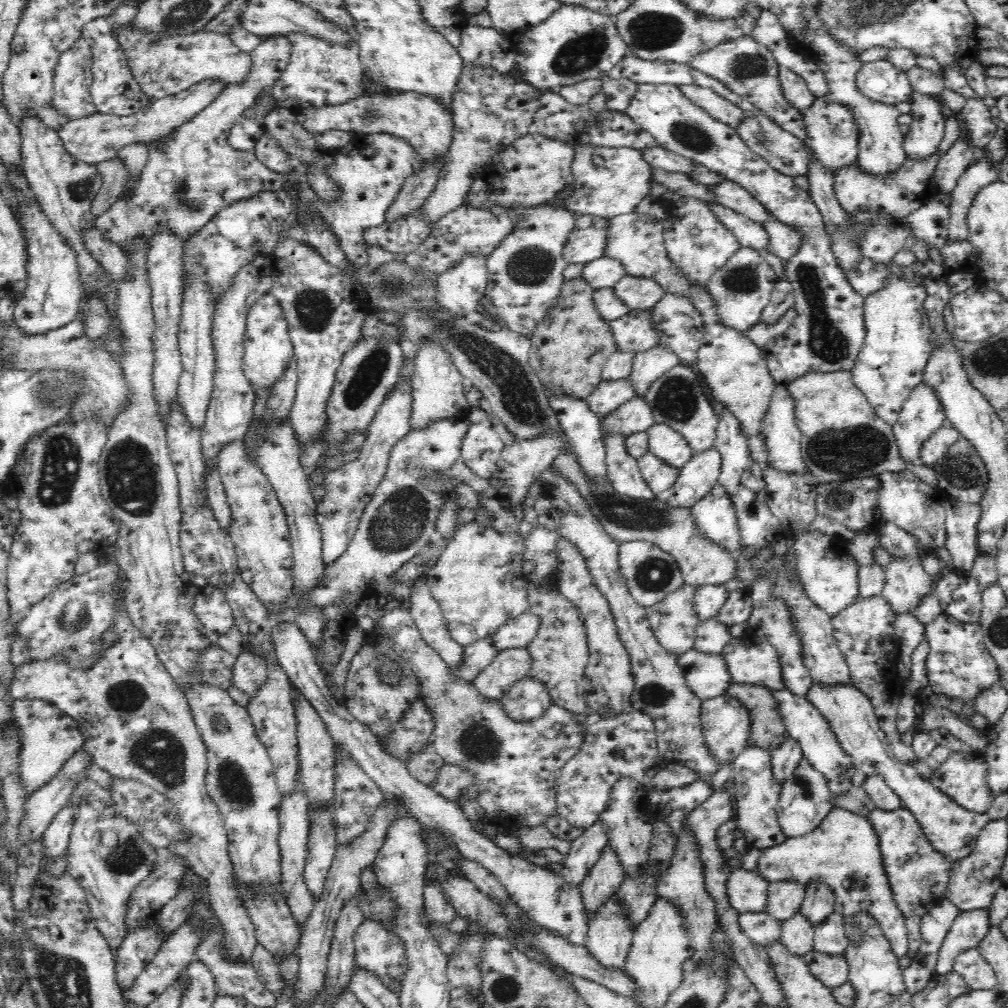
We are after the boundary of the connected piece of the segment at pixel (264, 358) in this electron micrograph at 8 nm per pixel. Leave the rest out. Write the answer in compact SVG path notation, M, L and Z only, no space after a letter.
M264 293L249 308L244 342L243 371L253 388L274 386L276 378L286 370L292 360L293 344L289 335L289 324L278 299L271 293Z

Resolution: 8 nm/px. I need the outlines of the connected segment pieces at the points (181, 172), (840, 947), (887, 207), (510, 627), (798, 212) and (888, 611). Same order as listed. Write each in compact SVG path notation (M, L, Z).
M284 35L266 37L258 45L250 52L252 67L242 82L227 84L212 101L212 104L201 110L192 120L181 124L175 133L163 142L163 145L156 147L156 143L148 144L149 159L136 188L133 190L132 198L128 202L127 200L118 200L94 222L95 227L108 240L121 247L136 236L143 236L149 242L152 238L152 232L160 224L167 224L167 227L175 232L180 240L184 241L188 238L188 234L197 233L210 222L212 216L218 214L222 208L228 207L232 202L254 197L264 190L279 192L282 188L280 173L272 172L272 169L262 164L254 151L236 150L228 140L232 127L244 116L244 110L253 105L258 94L270 90L289 64L292 45Z
M838 912L828 916L821 924L815 927L814 951L828 955L845 955L849 939L846 935L845 918Z
M939 148L926 158L906 159L904 164L890 172L890 174L872 174L859 167L857 160L848 166L840 166L833 171L834 186L837 200L849 214L854 214L858 208L869 208L877 210L884 216L905 217L912 214L927 202L937 192L932 189L932 178L942 155L939 155Z
M529 611L511 618L493 634L495 647L504 650L514 646L527 646L536 638L540 625L541 616Z
M639 84L636 94L632 97L630 106L624 112L638 126L648 131L656 142L684 158L692 160L696 165L702 165L728 180L740 183L754 198L758 199L773 216L773 220L785 222L791 227L803 232L804 242L800 250L787 260L789 281L795 290L795 305L797 316L789 328L780 335L771 338L760 347L766 366L776 385L792 384L793 380L810 373L851 371L856 366L858 355L865 341L865 298L858 295L848 282L840 263L832 250L832 242L826 235L824 219L810 192L802 190L794 183L794 176L782 174L767 160L754 154L748 145L740 138L735 128L719 120L714 120L703 108L696 106L684 96L680 86L676 84Z
M881 595L858 597L836 615L832 615L834 638L838 648L848 663L852 685L859 688L874 705L874 712L881 729L886 733L891 750L902 762L911 763L916 756L911 746L902 739L897 727L897 708L902 694L904 680L897 672L899 638L894 632L897 612L892 610L888 601Z

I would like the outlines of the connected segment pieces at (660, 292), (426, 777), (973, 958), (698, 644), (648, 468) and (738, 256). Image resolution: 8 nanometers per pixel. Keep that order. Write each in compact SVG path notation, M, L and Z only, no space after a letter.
M626 275L614 286L615 293L629 310L642 310L642 308L654 308L657 302L666 294L661 284L652 278Z
M426 744L426 746L420 746L418 752L410 751L405 763L406 769L414 779L433 788L433 782L437 779L440 767L445 762L436 752L433 744Z
M972 949L959 957L955 961L953 970L964 977L972 990L990 990L997 985L994 969L977 949Z
M717 616L703 620L696 627L693 648L700 652L721 654L727 642L733 637L730 626L719 621Z
M650 451L638 459L638 467L647 485L655 495L672 487L678 480L678 476L680 476L680 469L664 463L662 459Z
M741 246L722 268L712 273L705 288L717 302L720 322L730 328L746 332L760 323L764 307L770 302L778 280L780 278L772 266L757 250Z

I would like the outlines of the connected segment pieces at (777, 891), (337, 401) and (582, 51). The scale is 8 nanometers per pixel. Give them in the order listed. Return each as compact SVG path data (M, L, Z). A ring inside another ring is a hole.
M775 881L768 886L768 906L765 912L784 922L802 907L805 886L794 881Z
M360 336L344 354L336 370L336 378L326 413L332 430L330 441L342 443L349 435L369 429L392 386L398 382L399 368L404 360L400 343L389 336Z
M560 4L546 20L523 32L515 45L515 71L543 92L559 93L568 84L608 79L609 72L629 54L628 44L620 36L614 18L579 4Z

